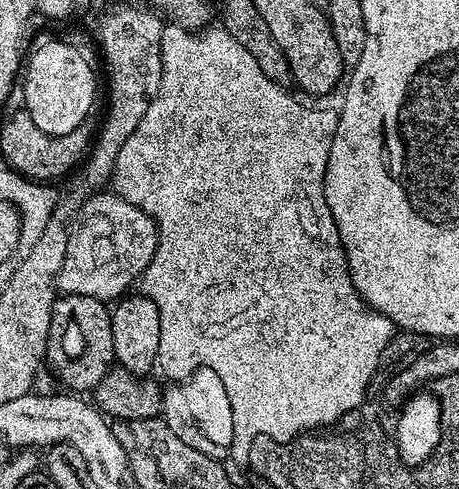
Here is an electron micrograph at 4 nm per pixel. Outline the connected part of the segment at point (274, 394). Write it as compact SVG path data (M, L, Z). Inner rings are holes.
M166 24L161 30L161 82L157 94L139 119L135 131L131 131L123 147L119 147L111 174L112 192L139 207L157 225L155 253L140 275L139 286L140 292L159 307L159 358L190 357L194 366L210 369L219 375L219 383L223 383L227 399L231 399L231 457L241 462L246 460L247 447L253 445L252 441L260 433L275 433L271 435L292 439L308 431L328 427L361 405L366 398L363 391L365 381L376 365L377 353L389 338L389 324L392 322L383 315L378 316L357 294L335 219L327 207L325 168L337 130L338 110L300 105L291 94L281 89L284 88L278 82L263 75L259 63L255 63L255 55L251 55L247 47L235 43L226 29L209 27L204 31L186 31L179 25Z

